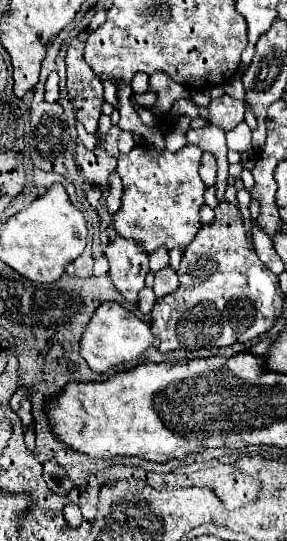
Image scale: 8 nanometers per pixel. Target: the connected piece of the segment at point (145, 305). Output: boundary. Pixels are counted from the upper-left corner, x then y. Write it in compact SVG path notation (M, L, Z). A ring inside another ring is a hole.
M143 287L143 291L139 291L139 309L141 309L141 313L149 313L153 303L155 303L153 289L151 287Z

